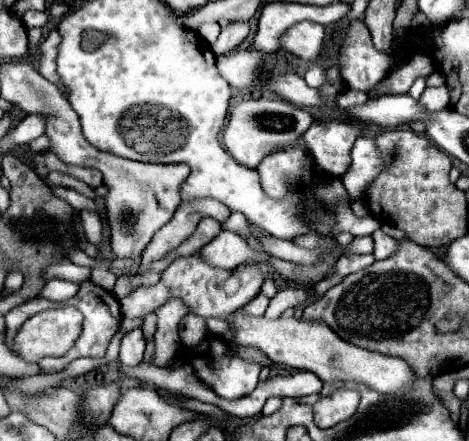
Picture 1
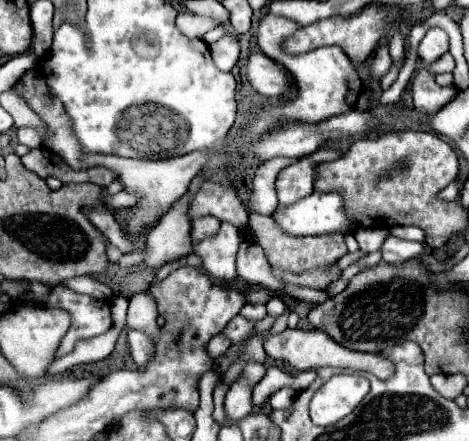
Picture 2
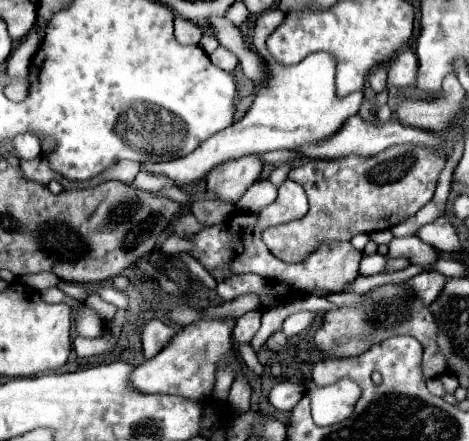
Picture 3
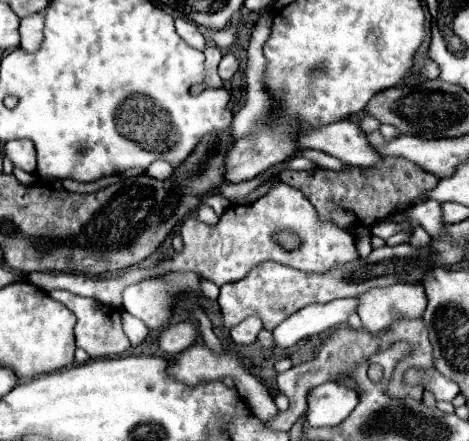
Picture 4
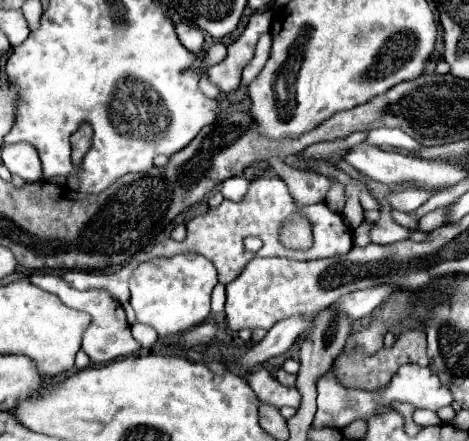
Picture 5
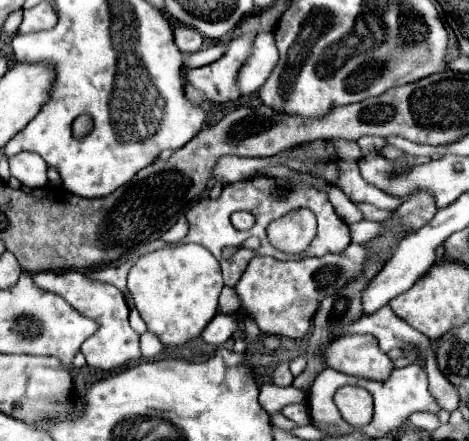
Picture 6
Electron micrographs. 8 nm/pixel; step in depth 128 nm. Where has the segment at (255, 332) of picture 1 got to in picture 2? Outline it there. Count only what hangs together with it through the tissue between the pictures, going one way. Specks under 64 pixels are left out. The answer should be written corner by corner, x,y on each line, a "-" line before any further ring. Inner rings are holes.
286,328
282,334
274,334
268,336
264,342
264,350
270,358
276,360
286,360
290,362
296,370
318,370
324,366
332,366
332,368
350,368
350,370
364,370
374,374
380,380
386,380
392,376
392,362
382,358
380,354
366,354
366,352
354,352
348,348
342,348
340,344
336,344
332,338
328,338
328,334
318,332
318,330
300,330
300,328

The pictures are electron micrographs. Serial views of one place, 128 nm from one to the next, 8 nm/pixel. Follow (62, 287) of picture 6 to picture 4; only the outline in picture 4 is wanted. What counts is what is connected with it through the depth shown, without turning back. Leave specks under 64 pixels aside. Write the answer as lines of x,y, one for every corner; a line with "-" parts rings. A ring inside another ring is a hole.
54,290
50,296
54,300
58,300
58,302
62,302
66,308
70,308
76,314
76,318
78,318
78,324
76,324
76,344
82,350
86,350
90,354
90,358
118,356
118,354
124,354
130,348
130,340
126,338
126,334
122,330
122,318
118,322
118,308
104,306
98,300
76,296
76,294
70,294
66,290

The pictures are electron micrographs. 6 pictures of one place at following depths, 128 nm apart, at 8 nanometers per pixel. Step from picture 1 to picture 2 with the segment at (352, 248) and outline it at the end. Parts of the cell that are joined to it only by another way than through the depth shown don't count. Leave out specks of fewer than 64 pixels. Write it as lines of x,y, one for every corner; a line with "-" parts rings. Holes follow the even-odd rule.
360,228
358,230
358,244
362,252
376,252
380,250
380,244
388,238
388,230
386,228

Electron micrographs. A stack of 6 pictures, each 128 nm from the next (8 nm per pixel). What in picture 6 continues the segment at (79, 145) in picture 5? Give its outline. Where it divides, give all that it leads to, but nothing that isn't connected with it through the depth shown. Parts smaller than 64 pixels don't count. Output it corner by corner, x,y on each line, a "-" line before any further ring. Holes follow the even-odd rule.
81,115
73,123
73,134
76,137
82,137
88,134
92,129
93,123
89,116

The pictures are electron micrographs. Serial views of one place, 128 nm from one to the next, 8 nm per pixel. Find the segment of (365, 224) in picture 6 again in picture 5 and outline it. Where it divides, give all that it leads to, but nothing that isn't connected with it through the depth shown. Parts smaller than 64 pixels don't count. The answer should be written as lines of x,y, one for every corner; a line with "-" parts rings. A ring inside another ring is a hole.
438,208
438,210
434,210
434,212
426,214
426,216
422,216
416,230
428,234
428,232
432,232
434,228
438,228
442,222
444,222
444,208
-
382,212
380,218
370,228
370,242
374,242
374,244
392,244
392,242
408,240
412,232
414,230
396,224
388,212

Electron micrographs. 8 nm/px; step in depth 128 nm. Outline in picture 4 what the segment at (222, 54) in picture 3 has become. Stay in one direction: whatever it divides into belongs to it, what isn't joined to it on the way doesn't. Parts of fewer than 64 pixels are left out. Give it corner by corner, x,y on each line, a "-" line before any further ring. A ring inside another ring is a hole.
224,54
224,58
222,58
222,62
220,62
220,66
218,66
218,74
220,74
220,78
224,80
224,82
228,82
234,74
236,74
236,70
238,70
238,60
234,58
234,54

